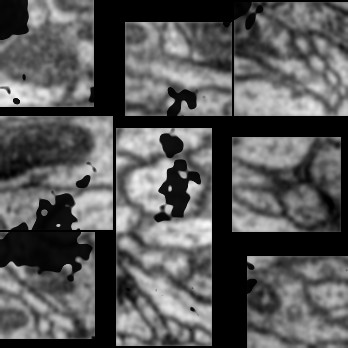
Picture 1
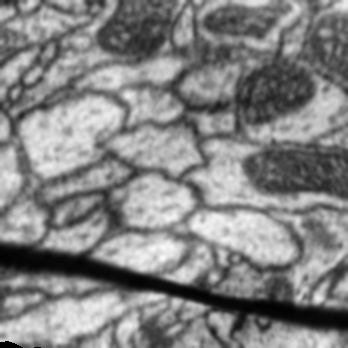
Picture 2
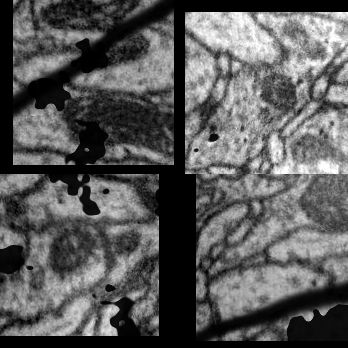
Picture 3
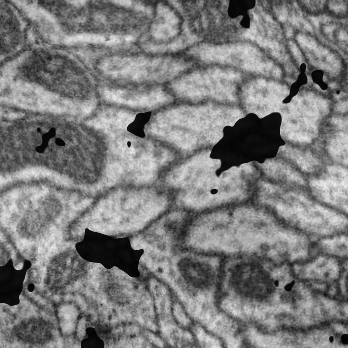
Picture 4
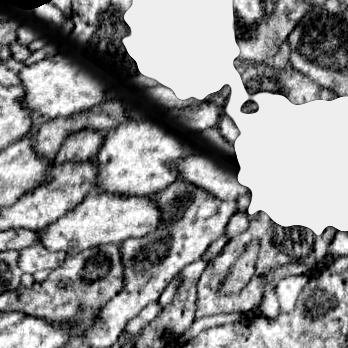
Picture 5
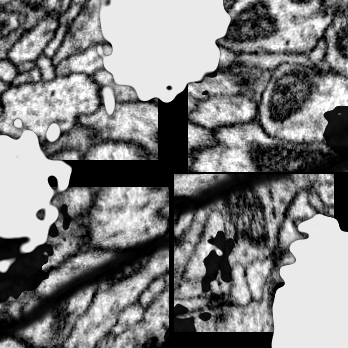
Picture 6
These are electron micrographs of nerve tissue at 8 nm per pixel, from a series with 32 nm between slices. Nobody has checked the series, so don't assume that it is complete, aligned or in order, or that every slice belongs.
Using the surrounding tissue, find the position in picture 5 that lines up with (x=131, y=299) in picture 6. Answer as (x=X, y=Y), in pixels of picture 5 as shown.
(x=153, y=294)

